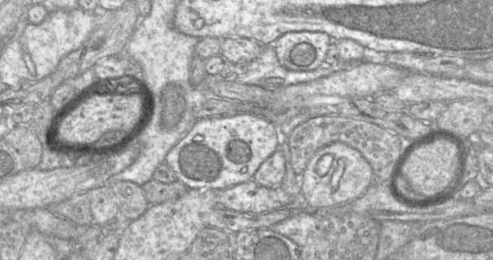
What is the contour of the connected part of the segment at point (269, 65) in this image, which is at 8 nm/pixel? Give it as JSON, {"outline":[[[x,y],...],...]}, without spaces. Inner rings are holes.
{"outline":[[[266,45],[261,54],[249,63],[249,70],[234,79],[241,84],[276,89],[329,76],[349,64],[354,63],[345,63],[340,60],[333,65],[323,64],[313,71],[295,71],[282,66],[273,45]]]}

